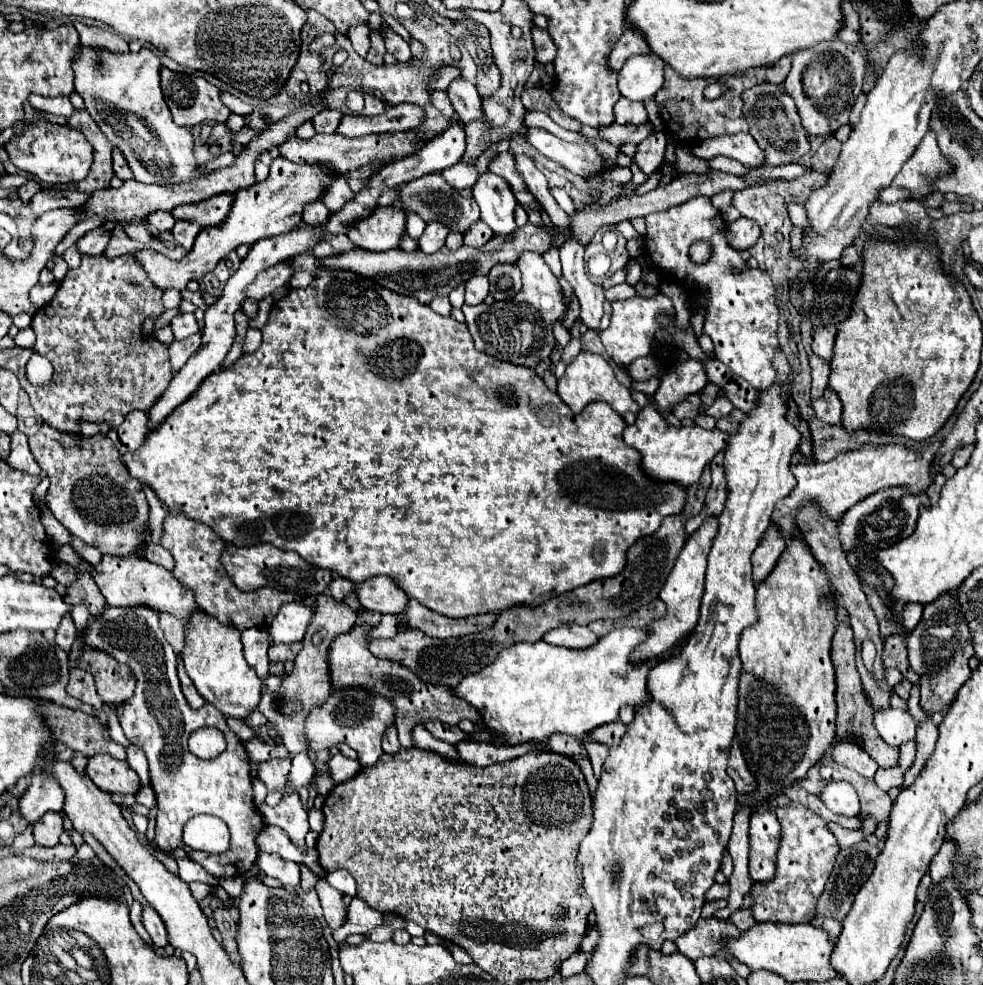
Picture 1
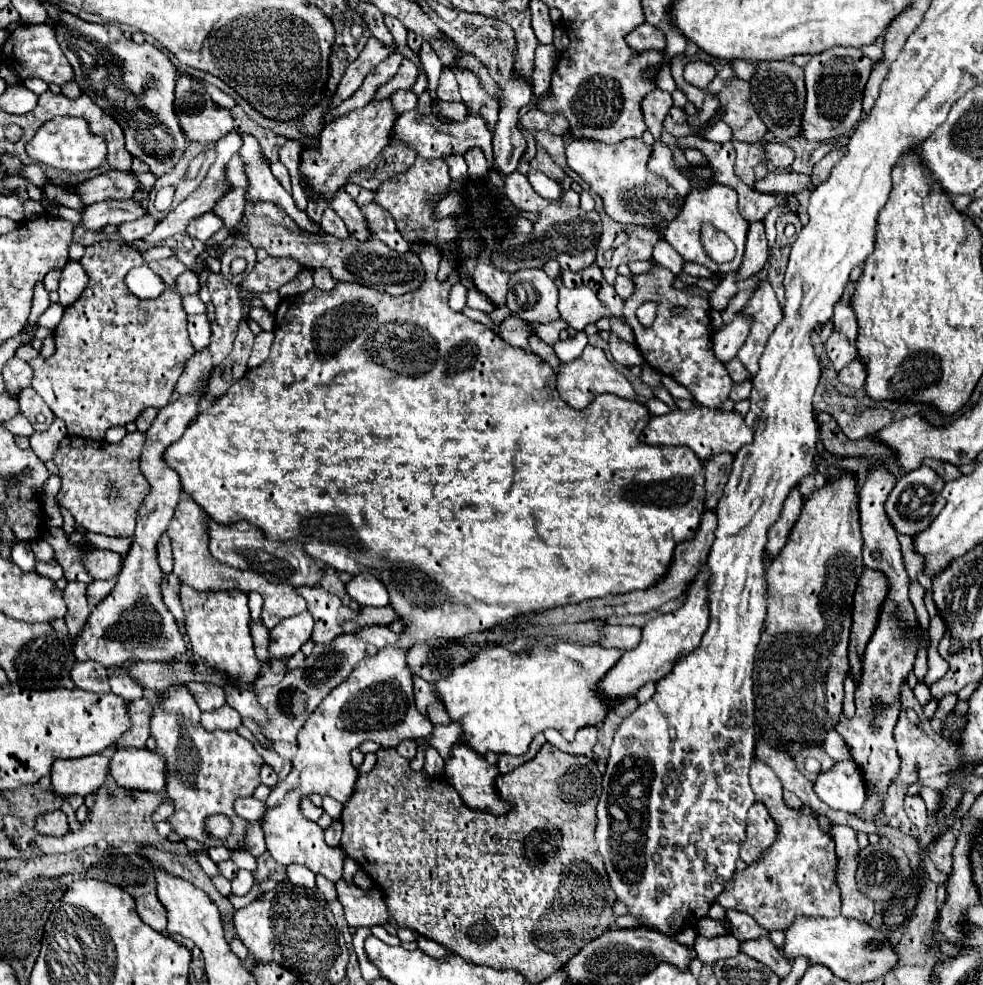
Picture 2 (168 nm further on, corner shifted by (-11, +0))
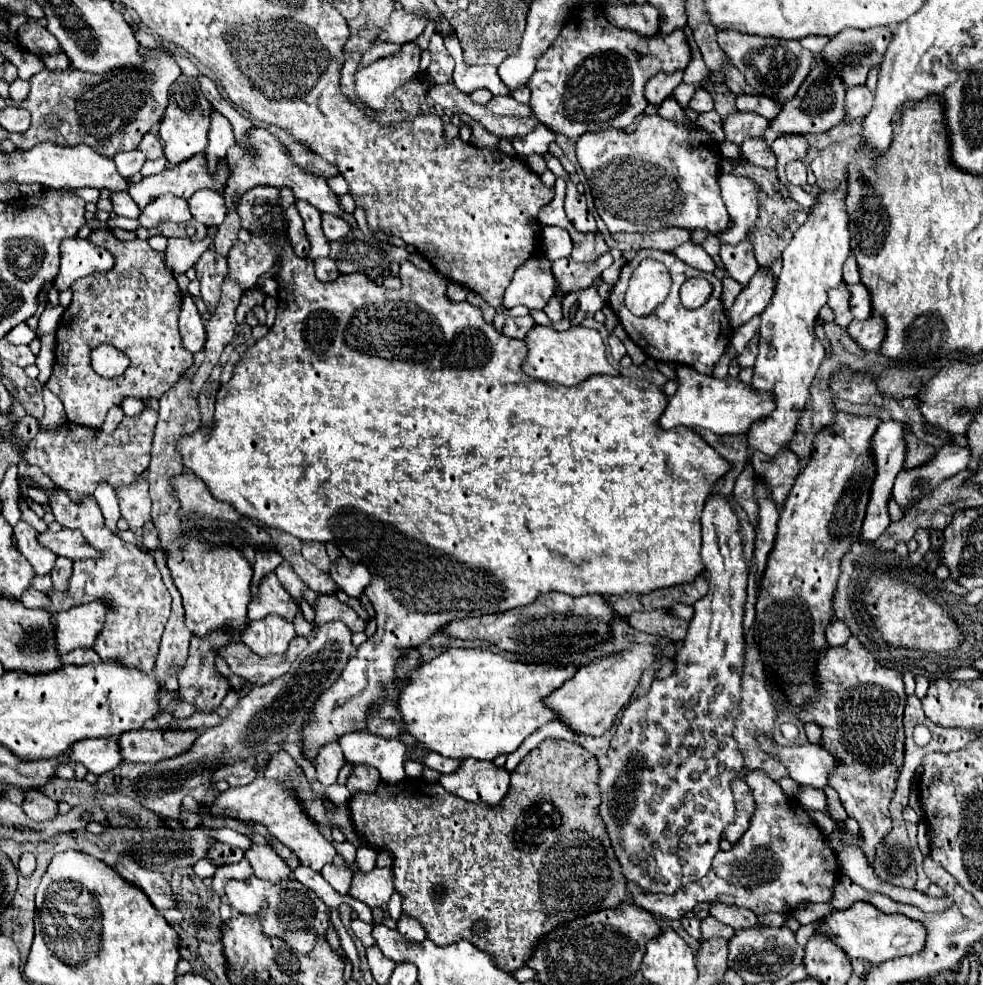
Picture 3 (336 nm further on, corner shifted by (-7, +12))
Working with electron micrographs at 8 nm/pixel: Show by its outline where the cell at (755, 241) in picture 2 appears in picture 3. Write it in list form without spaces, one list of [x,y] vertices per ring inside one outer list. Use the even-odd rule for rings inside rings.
[[[741,240],[739,244],[735,246],[729,246],[729,244],[723,244],[721,246],[721,258],[723,258],[723,264],[729,272],[729,276],[733,280],[737,280],[739,284],[747,284],[751,280],[751,276],[759,270],[759,264],[755,262],[755,256],[753,256],[753,246],[751,242],[747,240]]]

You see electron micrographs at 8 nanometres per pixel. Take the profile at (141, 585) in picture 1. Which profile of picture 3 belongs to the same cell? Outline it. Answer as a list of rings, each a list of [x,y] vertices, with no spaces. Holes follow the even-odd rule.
[[[61,528],[59,532],[45,530],[37,536],[37,540],[41,546],[49,548],[57,556],[65,556],[71,560],[83,560],[87,556],[95,556],[95,548],[91,548],[87,540],[83,540],[83,534],[79,530],[71,528]]]

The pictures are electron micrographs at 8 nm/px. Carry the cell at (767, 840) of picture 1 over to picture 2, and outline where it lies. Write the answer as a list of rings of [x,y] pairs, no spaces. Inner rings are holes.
[[[755,802],[749,808],[747,816],[747,840],[741,848],[741,860],[753,864],[759,860],[763,850],[767,850],[777,840],[777,824],[761,802]]]

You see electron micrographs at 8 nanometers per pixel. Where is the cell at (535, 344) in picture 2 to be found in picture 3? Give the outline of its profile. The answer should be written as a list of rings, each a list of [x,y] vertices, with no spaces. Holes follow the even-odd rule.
[[[521,316],[521,318],[507,318],[503,326],[503,334],[511,338],[523,340],[527,332],[533,327],[535,321],[531,316]]]

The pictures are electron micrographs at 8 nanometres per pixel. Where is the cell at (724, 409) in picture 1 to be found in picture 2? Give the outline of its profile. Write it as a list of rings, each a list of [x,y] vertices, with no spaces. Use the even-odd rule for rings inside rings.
[[[743,382],[743,384],[735,384],[729,398],[733,402],[739,402],[739,400],[749,400],[749,394],[751,394],[751,382]]]

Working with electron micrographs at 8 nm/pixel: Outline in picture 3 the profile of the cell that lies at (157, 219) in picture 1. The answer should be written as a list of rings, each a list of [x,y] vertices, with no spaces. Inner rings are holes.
[[[215,108],[211,110],[211,128],[209,128],[209,146],[207,146],[207,156],[209,156],[209,166],[215,168],[217,162],[225,160],[227,148],[235,144],[235,136],[233,136],[233,128],[229,124],[229,120],[217,112]]]

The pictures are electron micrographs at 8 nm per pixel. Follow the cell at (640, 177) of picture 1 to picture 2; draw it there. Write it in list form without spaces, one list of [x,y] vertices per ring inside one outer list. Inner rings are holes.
[[[651,90],[643,102],[641,102],[641,112],[643,112],[643,120],[647,124],[647,130],[653,134],[655,140],[661,138],[663,132],[663,120],[671,108],[671,94],[663,92],[663,90]]]

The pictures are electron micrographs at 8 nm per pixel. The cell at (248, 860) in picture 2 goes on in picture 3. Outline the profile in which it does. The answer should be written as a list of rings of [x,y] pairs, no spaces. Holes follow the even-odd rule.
[[[251,846],[245,850],[245,858],[251,862],[255,874],[259,878],[267,878],[271,882],[283,882],[291,878],[293,870],[287,866],[287,862],[275,854],[271,846]]]

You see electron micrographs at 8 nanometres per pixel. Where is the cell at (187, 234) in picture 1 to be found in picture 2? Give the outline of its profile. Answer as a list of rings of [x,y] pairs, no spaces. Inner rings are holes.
[[[207,212],[207,214],[191,220],[187,232],[189,232],[189,236],[193,236],[205,244],[221,228],[223,228],[223,220],[219,220],[219,216],[215,216],[213,212]]]

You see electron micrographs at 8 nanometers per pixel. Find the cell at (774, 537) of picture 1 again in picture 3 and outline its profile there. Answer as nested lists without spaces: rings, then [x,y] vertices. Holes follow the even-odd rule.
[[[783,448],[775,456],[767,456],[763,452],[755,452],[751,456],[751,464],[759,476],[763,476],[767,488],[771,488],[773,500],[781,506],[799,474],[799,460],[789,450]]]

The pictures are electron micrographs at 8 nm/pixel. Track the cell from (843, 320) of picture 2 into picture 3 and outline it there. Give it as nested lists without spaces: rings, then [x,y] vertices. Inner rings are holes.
[[[855,284],[851,286],[851,312],[859,320],[867,320],[871,316],[871,296],[865,288],[865,284]]]

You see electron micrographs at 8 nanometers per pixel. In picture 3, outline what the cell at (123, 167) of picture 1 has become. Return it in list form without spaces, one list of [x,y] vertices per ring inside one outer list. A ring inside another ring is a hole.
[[[147,132],[139,144],[139,150],[141,152],[147,152],[147,158],[149,160],[155,160],[163,154],[163,144],[159,140],[159,136],[155,132]]]

